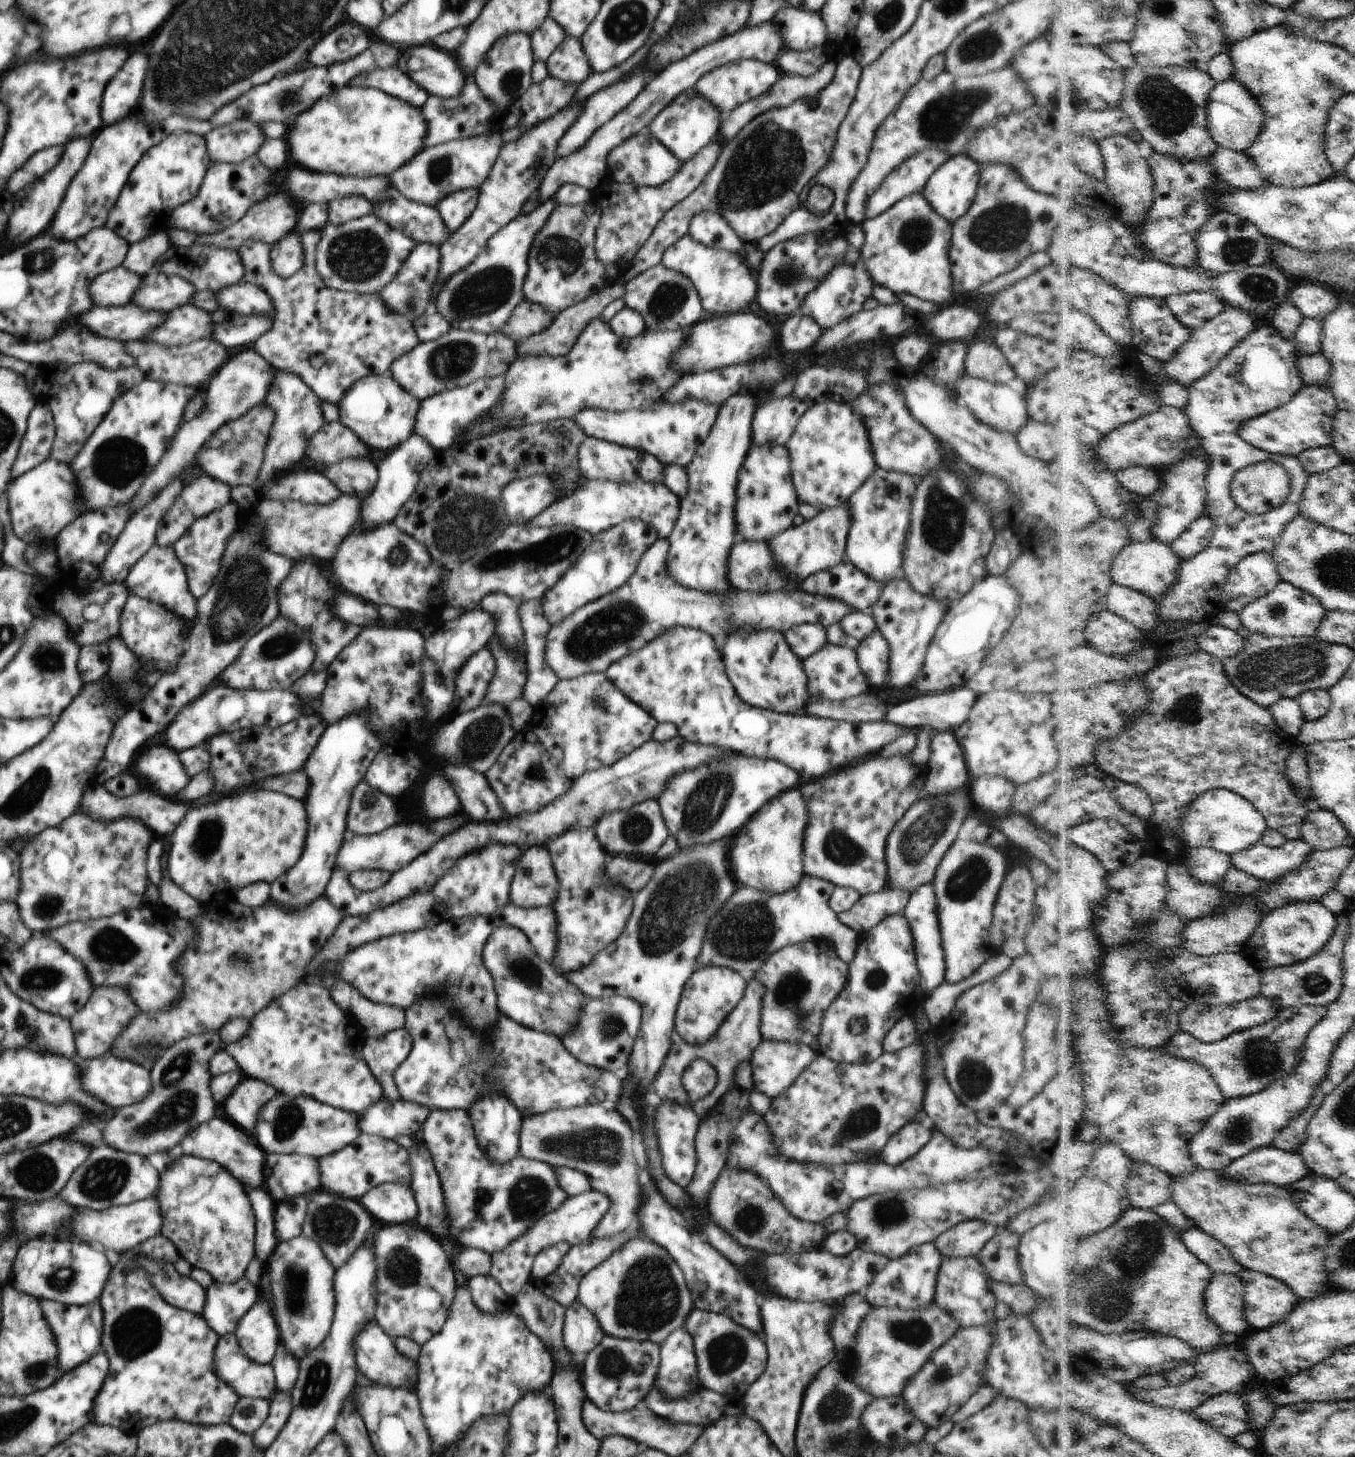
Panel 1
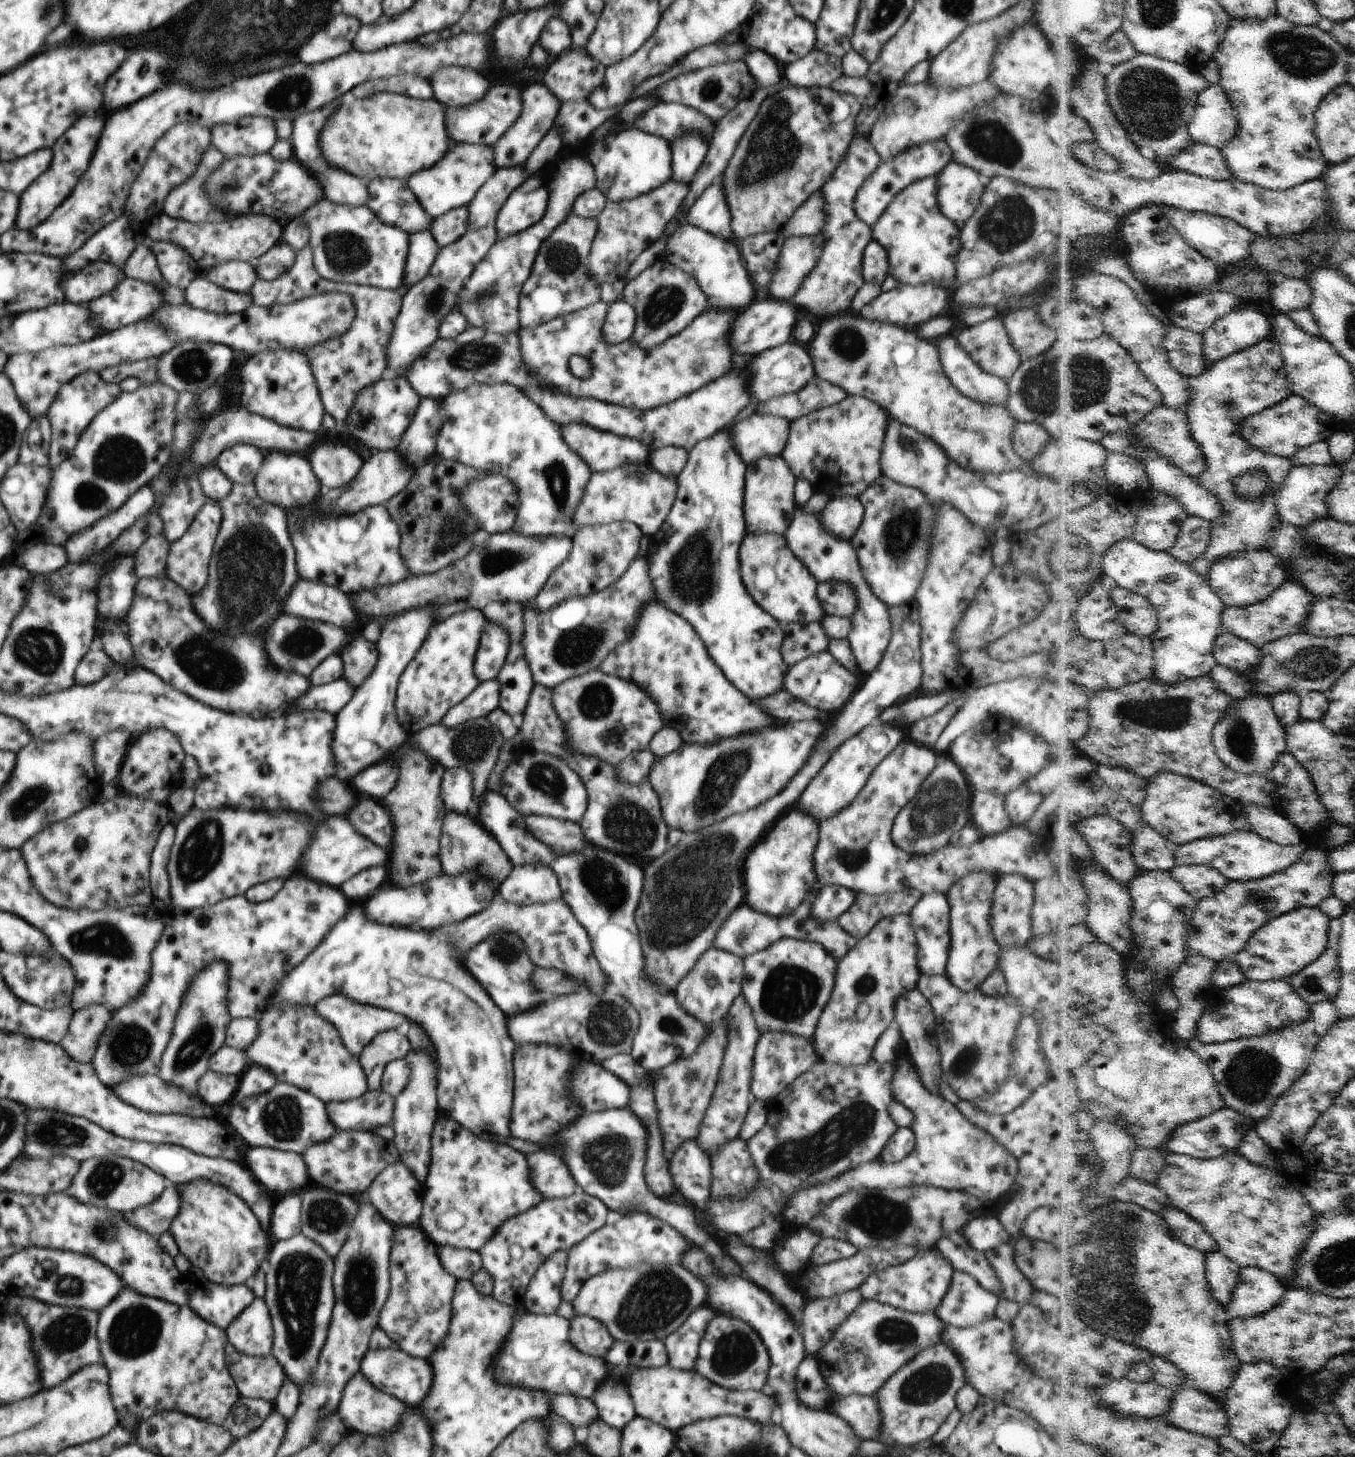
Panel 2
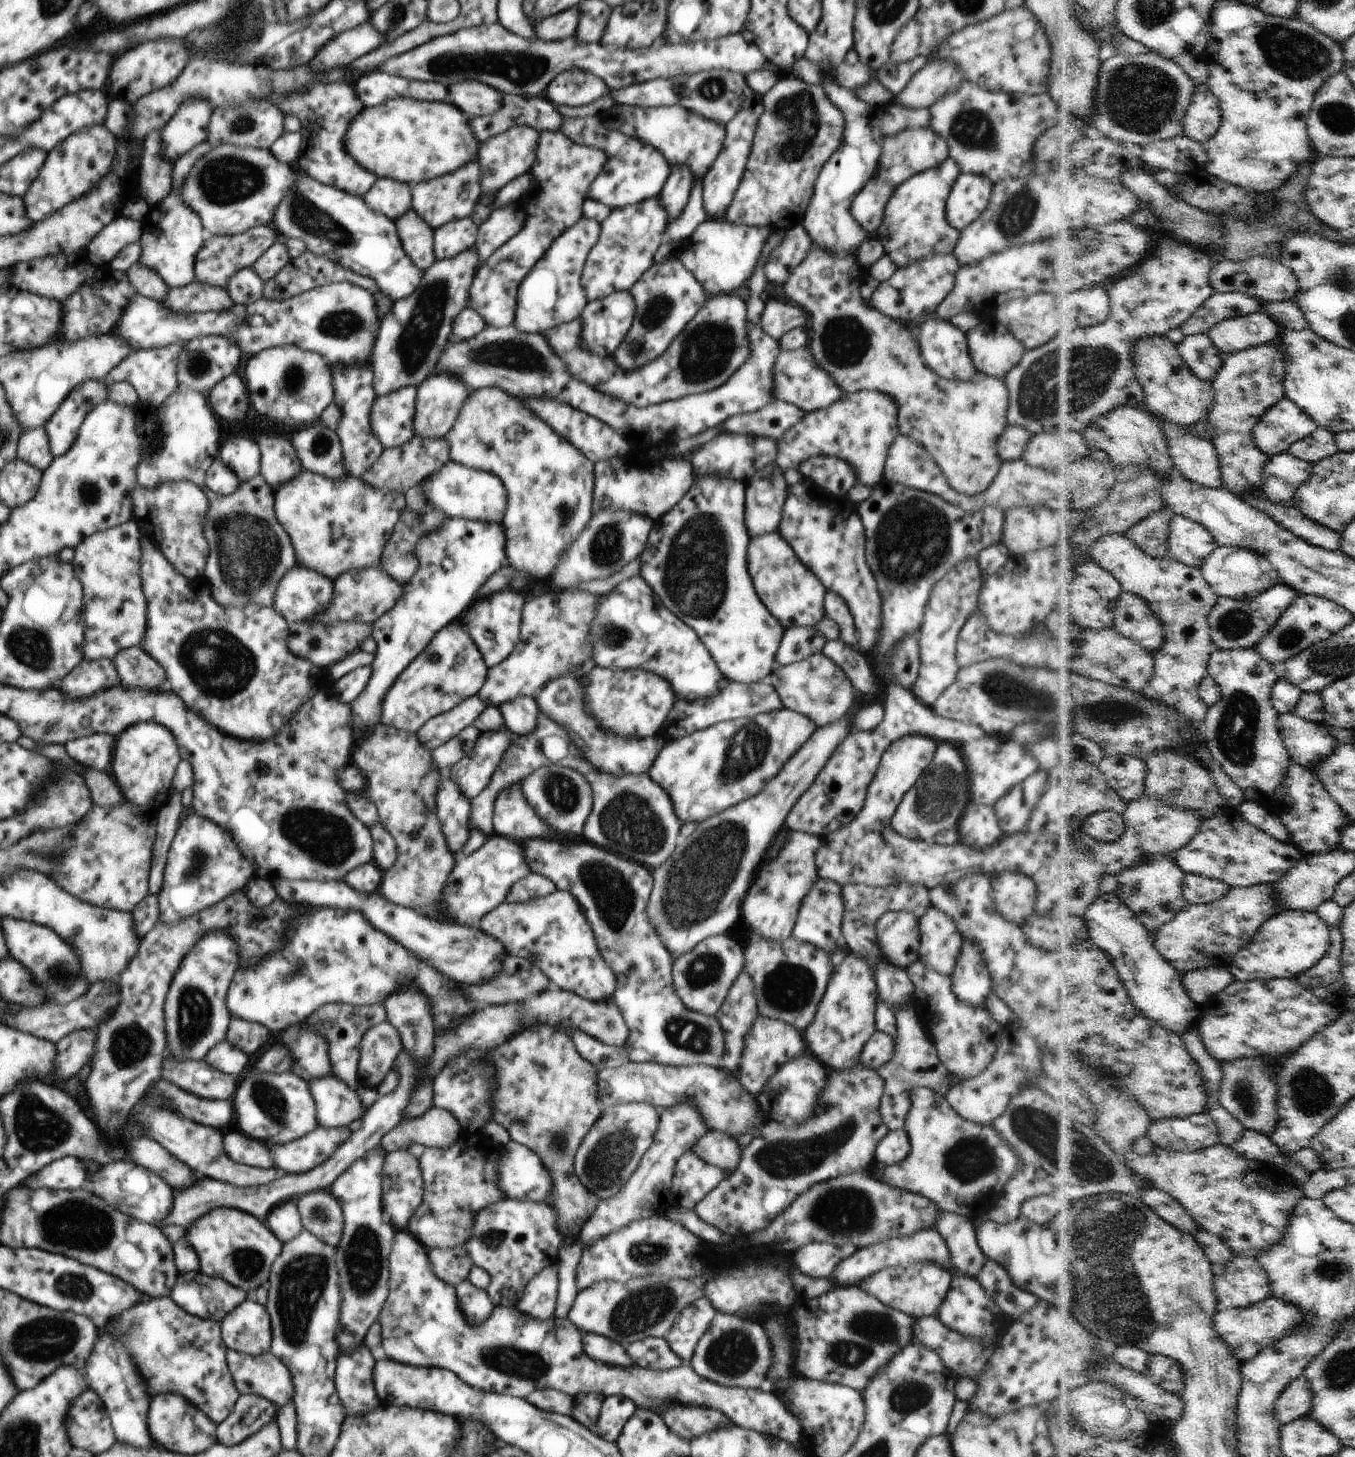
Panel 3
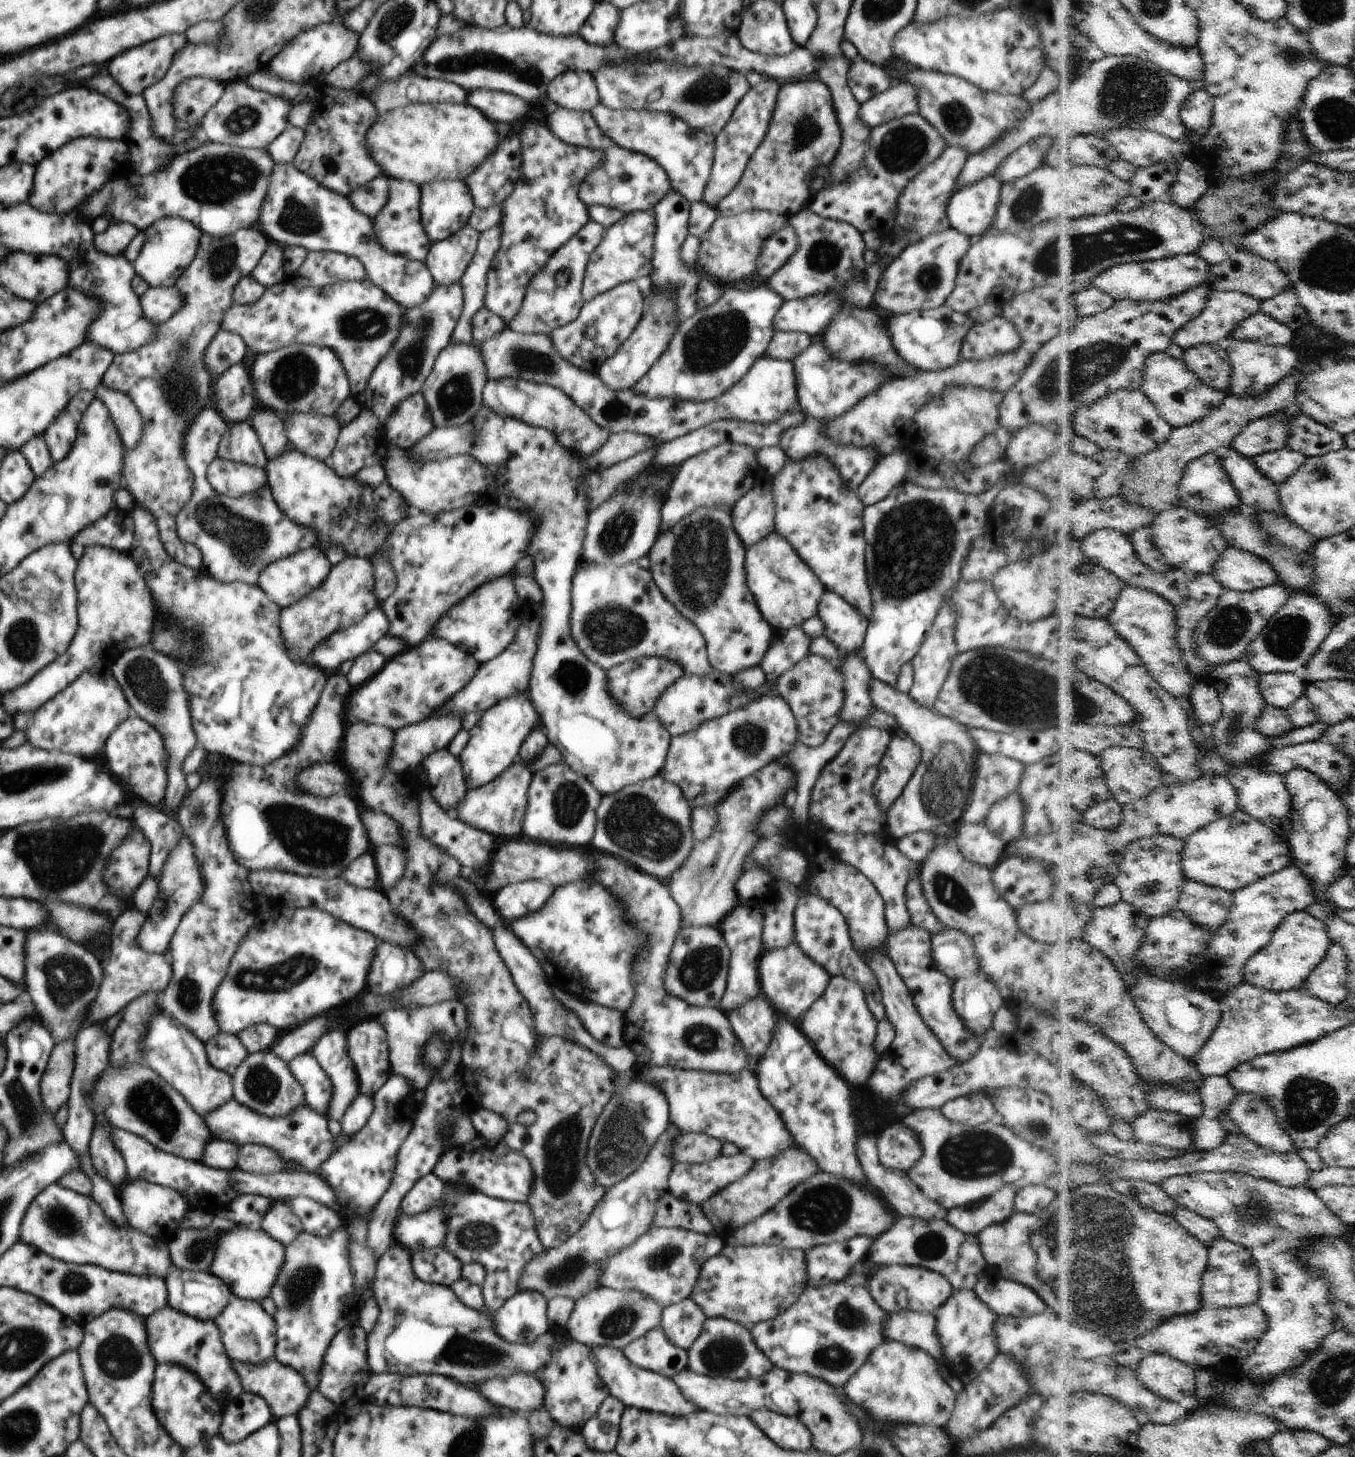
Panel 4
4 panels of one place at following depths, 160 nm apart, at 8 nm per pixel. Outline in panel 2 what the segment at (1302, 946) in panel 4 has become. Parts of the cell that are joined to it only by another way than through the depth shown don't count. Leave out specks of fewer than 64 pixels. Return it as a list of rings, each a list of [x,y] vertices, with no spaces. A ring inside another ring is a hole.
[[[1321,906],[1299,908],[1270,921],[1258,930],[1236,959],[1250,981],[1289,980],[1316,962],[1329,949],[1332,926],[1333,918]]]

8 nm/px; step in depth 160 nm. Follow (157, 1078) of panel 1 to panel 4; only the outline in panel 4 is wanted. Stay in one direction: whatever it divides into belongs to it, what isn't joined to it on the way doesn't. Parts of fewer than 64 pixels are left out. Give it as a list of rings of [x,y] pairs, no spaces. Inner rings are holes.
[[[204,778],[196,790],[190,791],[190,794],[187,793],[182,801],[180,810],[178,810],[178,822],[180,822],[180,826],[184,828],[184,832],[190,834],[190,840],[194,842],[194,852],[198,854],[198,864],[200,864],[200,870],[202,870],[201,875],[205,882],[205,890],[203,891],[201,899],[190,908],[184,917],[182,917],[176,932],[173,934],[172,942],[168,948],[168,954],[169,956],[172,954],[172,956],[170,956],[170,961],[172,962],[172,968],[174,968],[174,974],[170,977],[170,982],[168,982],[166,990],[164,990],[164,998],[160,998],[159,1002],[160,1010],[167,1017],[173,1018],[180,1026],[183,1026],[188,1032],[194,1034],[194,1036],[203,1043],[209,1041],[213,1036],[216,1036],[216,1034],[220,1032],[217,1018],[215,1017],[215,1010],[213,1009],[213,998],[216,989],[222,984],[222,979],[228,972],[232,957],[236,954],[238,946],[241,945],[241,942],[246,938],[250,927],[254,924],[254,912],[256,912],[256,906],[254,906],[254,910],[252,910],[252,888],[250,888],[250,884],[248,884],[248,870],[242,868],[242,866],[238,864],[237,859],[235,859],[232,854],[231,848],[228,848],[228,840],[226,840],[226,834],[224,834],[224,826],[222,826],[220,818],[218,818],[218,802],[220,802],[220,798],[218,798],[218,786],[216,786],[216,782],[214,782],[212,778]]]

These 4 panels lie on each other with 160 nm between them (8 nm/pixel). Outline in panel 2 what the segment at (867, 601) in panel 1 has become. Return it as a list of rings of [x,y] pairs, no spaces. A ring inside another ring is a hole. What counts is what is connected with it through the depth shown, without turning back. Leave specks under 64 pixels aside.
[[[817,581],[817,597],[825,615],[851,617],[857,609],[857,596],[850,583]]]

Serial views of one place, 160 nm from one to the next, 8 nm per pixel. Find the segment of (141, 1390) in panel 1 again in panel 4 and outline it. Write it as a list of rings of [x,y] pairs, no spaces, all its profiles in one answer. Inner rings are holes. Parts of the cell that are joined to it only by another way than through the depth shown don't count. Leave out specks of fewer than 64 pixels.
[[[166,1305],[145,1317],[145,1334],[150,1352],[158,1365],[174,1363],[183,1369],[188,1368],[202,1381],[206,1390],[215,1399],[219,1399],[223,1405],[227,1401],[220,1397],[221,1392],[224,1394],[228,1392],[232,1396],[232,1394],[240,1394],[244,1391],[240,1388],[239,1378],[232,1368],[218,1325],[214,1321],[203,1321]]]

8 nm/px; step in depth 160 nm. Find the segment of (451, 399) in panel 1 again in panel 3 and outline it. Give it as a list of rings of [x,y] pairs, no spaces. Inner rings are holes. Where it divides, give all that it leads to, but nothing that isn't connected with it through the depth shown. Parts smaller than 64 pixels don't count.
[[[495,386],[471,391],[463,402],[454,426],[444,438],[449,444],[450,461],[486,470],[501,478],[508,493],[508,508],[504,515],[508,560],[516,569],[524,566],[524,570],[534,574],[534,578],[546,578],[594,514],[595,464],[580,454],[565,438],[558,436],[550,425],[534,414],[518,397]]]

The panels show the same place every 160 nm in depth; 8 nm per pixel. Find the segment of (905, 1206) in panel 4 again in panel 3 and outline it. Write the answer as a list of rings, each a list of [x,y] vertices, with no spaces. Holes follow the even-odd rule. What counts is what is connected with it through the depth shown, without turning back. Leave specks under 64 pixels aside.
[[[942,1212],[935,1229],[946,1242],[953,1268],[960,1274],[977,1277],[986,1256],[978,1246],[974,1220],[964,1214]]]

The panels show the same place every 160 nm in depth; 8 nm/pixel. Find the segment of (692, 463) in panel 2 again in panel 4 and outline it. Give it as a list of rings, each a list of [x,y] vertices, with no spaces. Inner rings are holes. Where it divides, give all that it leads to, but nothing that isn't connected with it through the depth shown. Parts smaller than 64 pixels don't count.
[[[722,505],[696,508],[672,528],[659,533],[647,556],[650,560],[648,570],[658,590],[702,633],[706,641],[707,657],[714,672],[734,677],[743,670],[761,664],[769,649],[774,628],[764,620],[754,595],[748,590],[745,569],[746,546],[733,527],[732,508],[733,506],[731,510],[726,510]]]

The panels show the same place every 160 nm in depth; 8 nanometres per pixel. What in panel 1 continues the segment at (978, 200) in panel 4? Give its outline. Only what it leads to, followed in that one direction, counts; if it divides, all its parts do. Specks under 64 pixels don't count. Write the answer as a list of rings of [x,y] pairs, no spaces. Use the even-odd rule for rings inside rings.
[[[966,153],[953,155],[946,159],[928,179],[922,194],[938,214],[951,224],[956,222],[970,208],[979,183],[979,164]]]

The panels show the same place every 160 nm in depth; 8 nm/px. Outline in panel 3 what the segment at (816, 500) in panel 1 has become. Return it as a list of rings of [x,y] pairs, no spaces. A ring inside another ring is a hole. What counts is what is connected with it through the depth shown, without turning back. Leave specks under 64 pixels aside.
[[[858,392],[842,395],[833,405],[810,411],[777,442],[775,462],[785,470],[798,469],[809,458],[836,457],[844,460],[856,474],[858,484],[874,486],[884,478],[884,460],[890,442],[896,438],[896,404],[890,396],[880,392]]]

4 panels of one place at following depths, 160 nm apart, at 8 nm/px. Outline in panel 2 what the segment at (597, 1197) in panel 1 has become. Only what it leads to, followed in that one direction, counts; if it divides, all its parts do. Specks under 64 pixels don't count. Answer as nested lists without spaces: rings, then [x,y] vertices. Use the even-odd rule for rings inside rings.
[[[577,1189],[567,1197],[546,1198],[525,1213],[509,1218],[478,1250],[483,1269],[493,1280],[491,1296],[508,1306],[522,1306],[528,1283],[542,1262],[557,1250],[570,1250],[590,1233],[602,1228],[608,1220],[608,1211],[599,1198]]]

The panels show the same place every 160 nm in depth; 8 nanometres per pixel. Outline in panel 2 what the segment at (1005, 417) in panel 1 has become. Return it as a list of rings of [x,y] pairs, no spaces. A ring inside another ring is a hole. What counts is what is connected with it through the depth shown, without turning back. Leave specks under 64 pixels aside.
[[[955,333],[936,343],[944,374],[970,400],[987,405],[1006,406],[1009,397],[1007,381],[982,371],[957,343]]]

